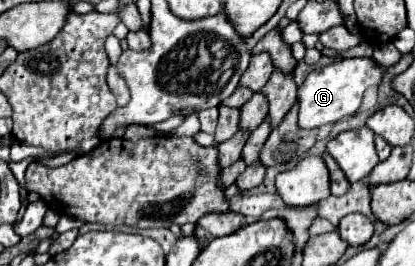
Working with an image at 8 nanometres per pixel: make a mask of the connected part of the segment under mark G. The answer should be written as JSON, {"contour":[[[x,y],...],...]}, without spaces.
{"contour":[[[337,59],[331,65],[325,65],[317,71],[311,71],[305,83],[297,89],[299,103],[299,129],[313,129],[325,123],[337,123],[341,119],[349,119],[361,107],[363,91],[371,85],[379,85],[383,75],[383,67],[379,67],[373,59]]]}

